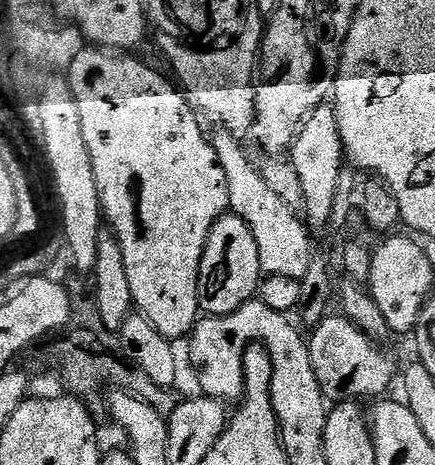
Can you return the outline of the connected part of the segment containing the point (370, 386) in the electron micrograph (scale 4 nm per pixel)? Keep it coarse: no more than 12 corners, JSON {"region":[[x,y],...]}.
{"region":[[343,316],[308,345],[323,399],[377,399],[393,360]]}

